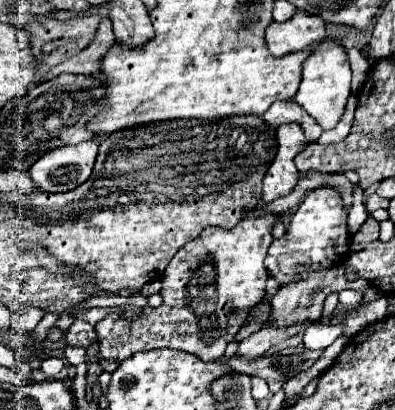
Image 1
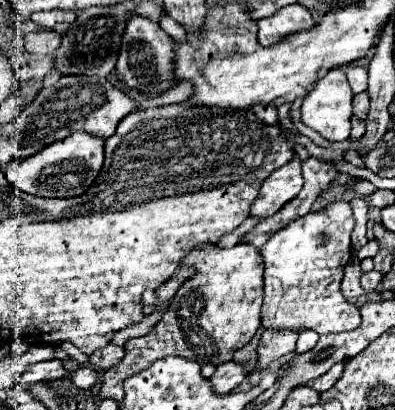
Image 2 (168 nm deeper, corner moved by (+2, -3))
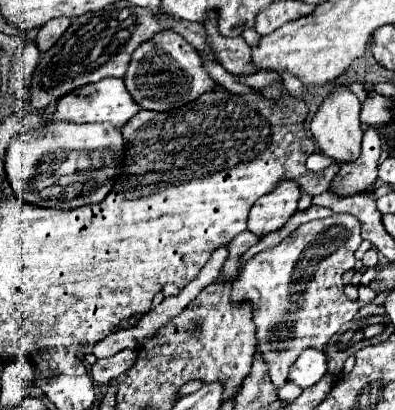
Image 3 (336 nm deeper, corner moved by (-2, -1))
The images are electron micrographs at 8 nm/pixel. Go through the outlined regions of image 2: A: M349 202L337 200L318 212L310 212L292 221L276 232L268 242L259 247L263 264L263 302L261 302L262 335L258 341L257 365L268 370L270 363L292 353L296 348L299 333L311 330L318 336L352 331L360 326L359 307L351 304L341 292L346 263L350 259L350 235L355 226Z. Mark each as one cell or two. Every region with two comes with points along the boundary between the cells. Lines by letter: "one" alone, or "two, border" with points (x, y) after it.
A: two, border (265, 330), (288, 330), (295, 331), (298, 334)

